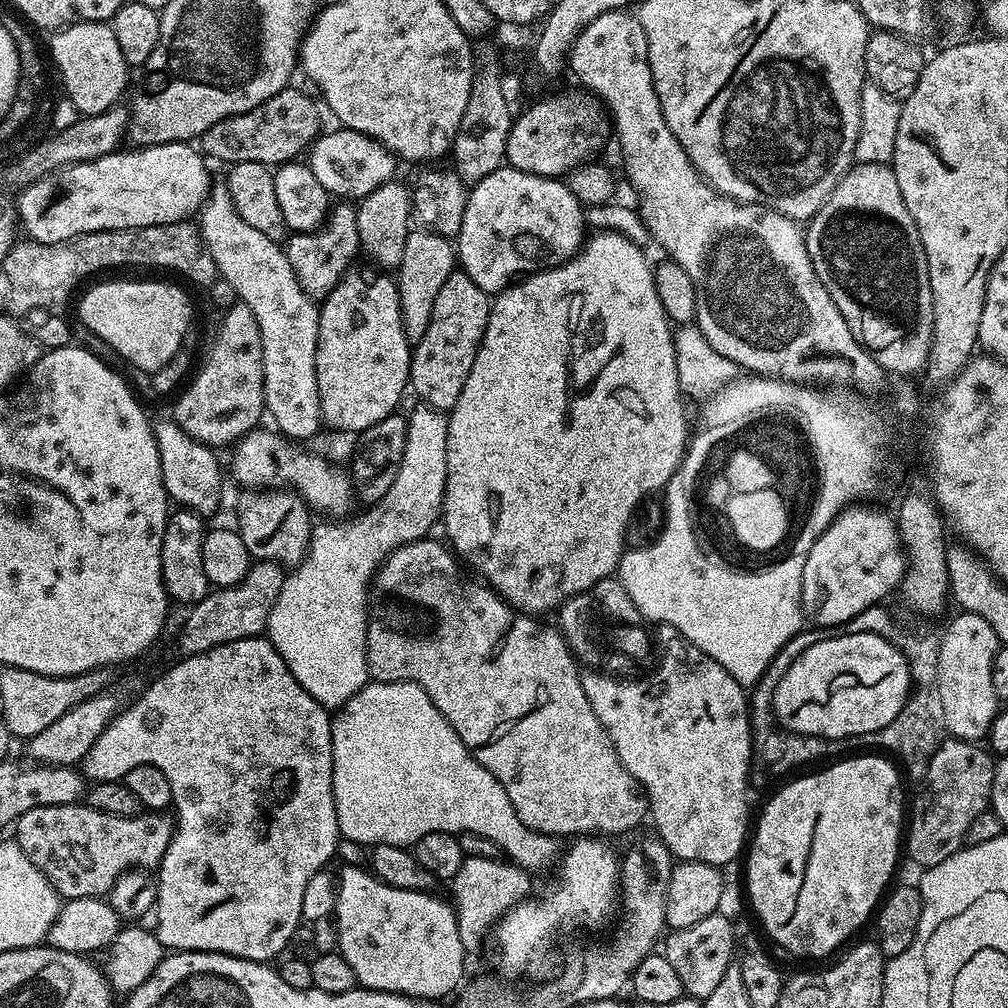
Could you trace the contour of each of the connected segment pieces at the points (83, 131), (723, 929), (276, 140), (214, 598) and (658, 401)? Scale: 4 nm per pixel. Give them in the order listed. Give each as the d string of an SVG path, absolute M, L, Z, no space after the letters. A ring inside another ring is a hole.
M124 106L110 108L102 114L80 116L74 126L66 126L66 130L52 134L49 140L44 140L37 146L36 152L30 153L25 160L18 161L12 168L12 180L17 186L23 186L57 168L69 168L72 164L97 160L117 151L121 147L120 139L125 139L129 123L130 112Z
M717 910L702 918L702 922L694 922L694 926L671 929L662 940L662 955L674 966L685 993L701 1002L717 988L722 974L726 974L734 962L732 951L736 948L736 932L722 913Z
M287 86L248 113L228 117L210 126L200 137L200 148L207 157L213 156L214 159L221 160L224 166L242 162L279 166L297 159L301 155L300 151L303 153L311 149L312 141L321 132L320 112L316 109L315 102L294 86Z
M257 561L247 577L234 587L216 588L206 598L187 609L188 621L180 628L181 657L197 656L214 646L261 635L266 629L269 612L284 585L285 569L272 561Z
M596 230L585 239L584 247L576 253L572 259L561 264L558 268L546 268L542 272L533 272L513 283L502 292L495 293L488 310L488 321L484 337L480 343L480 349L476 351L474 366L466 378L466 386L462 386L462 394L458 394L458 402L447 413L448 433L446 434L446 490L444 491L444 511L442 513L442 528L448 535L447 543L451 551L465 565L472 564L471 571L482 577L483 583L487 584L497 596L508 601L513 608L524 614L540 614L536 612L548 612L559 609L560 605L571 596L591 593L592 587L602 578L613 575L620 567L620 558L626 551L626 533L628 531L628 521L632 519L637 511L639 502L643 496L648 496L651 492L659 493L668 487L668 481L672 479L681 464L685 463L684 447L688 444L688 416L684 413L685 401L682 399L680 383L678 382L678 362L676 361L676 338L673 325L670 323L666 310L663 309L662 301L658 298L655 289L655 274L653 265L648 265L648 260L644 257L645 249L634 243L630 238L623 236L621 232L609 232L607 230Z

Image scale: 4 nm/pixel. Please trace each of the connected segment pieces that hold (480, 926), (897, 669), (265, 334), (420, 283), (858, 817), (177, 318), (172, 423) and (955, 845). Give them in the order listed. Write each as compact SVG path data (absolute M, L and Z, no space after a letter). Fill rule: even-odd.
M465 856L464 864L459 868L458 874L454 874L454 878L450 881L452 888L451 899L454 901L456 909L456 921L458 922L458 938L462 938L462 946L465 953L472 954L476 952L484 944L484 939L489 939L490 933L499 924L500 920L516 904L525 899L529 895L528 890L532 884L528 881L529 873L521 868L518 864L505 862L500 858L490 856Z
M855 632L854 634L829 635L822 642L810 646L810 650L803 652L790 666L790 670L786 670L786 674L782 674L782 678L772 695L772 714L776 718L776 723L785 732L793 732L794 734L802 734L803 736L821 736L822 739L846 739L848 736L880 731L884 727L889 726L894 718L897 718L899 712L903 710L904 704L909 700L910 693L913 691L912 672L908 667L910 667L910 661L907 655L901 652L893 641L882 638L878 634L874 634L873 632Z
M213 183L211 185L208 198L200 206L198 213L198 227L200 236L204 239L204 244L208 248L208 252L214 258L216 270L219 279L230 282L230 286L236 291L237 301L246 306L250 306L250 310L254 314L254 318L258 322L258 330L262 338L262 370L264 371L264 407L267 415L272 415L275 431L282 436L287 436L293 442L308 442L312 435L319 428L322 428L322 419L320 416L320 399L318 398L318 378L316 377L316 347L318 346L318 326L320 325L320 309L317 301L306 294L306 290L302 290L302 286L298 284L298 278L294 278L294 270L290 270L290 262L288 261L287 251L277 241L266 238L266 234L262 234L262 230L254 230L254 226L249 226L247 222L242 222L242 218L238 214L238 210L234 210L234 202L228 193L227 183Z
M429 230L419 231L409 231L402 262L394 272L402 310L402 326L408 343L412 346L422 342L422 334L426 334L426 326L430 326L434 301L438 299L438 290L442 290L442 282L446 282L446 278L450 278L450 274L458 268L458 253L449 237Z
M866 754L837 759L829 763L829 768L800 776L778 789L769 798L760 821L755 821L746 848L748 896L761 926L778 947L808 960L820 960L839 944L847 945L867 920L869 923L889 887L896 855L902 852L906 800L904 804L901 773L896 773L895 766L883 760L883 755L862 755Z
M108 280L105 284L96 284L84 297L80 300L80 320L101 340L104 344L109 344L118 355L124 360L129 360L136 368L141 368L145 374L151 374L159 370L162 366L166 366L166 362L170 362L170 358L174 358L174 354L178 354L180 348L185 347L188 336L188 327L192 324L192 304L188 301L188 296L176 284L163 284L160 280Z
M175 419L156 420L154 424L158 454L162 462L162 482L169 501L176 500L181 509L198 512L208 518L224 496L224 476L220 473L220 460L209 445L198 442L193 436L181 434ZM176 436L178 437L176 440Z
M955 738L941 739L936 753L929 760L929 769L923 783L919 785L920 793L916 801L910 804L910 819L906 824L906 856L914 863L920 864L921 869L938 866L938 862L946 862L955 852L960 851L965 843L968 831L972 828L974 818L978 814L989 811L992 799L992 783L996 773L996 760L987 747L970 740Z

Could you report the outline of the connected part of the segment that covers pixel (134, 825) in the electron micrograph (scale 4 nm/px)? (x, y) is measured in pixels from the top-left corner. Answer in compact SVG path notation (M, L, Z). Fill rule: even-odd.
M77 802L66 806L42 806L26 810L26 814L22 814L16 821L14 831L15 842L22 854L26 854L26 858L30 858L30 862L34 862L38 870L42 870L44 877L65 901L70 901L87 896L107 897L114 882L123 872L155 869L164 857L166 846L170 846L172 841L174 820L164 810L148 810L137 816L122 817L102 813Z

